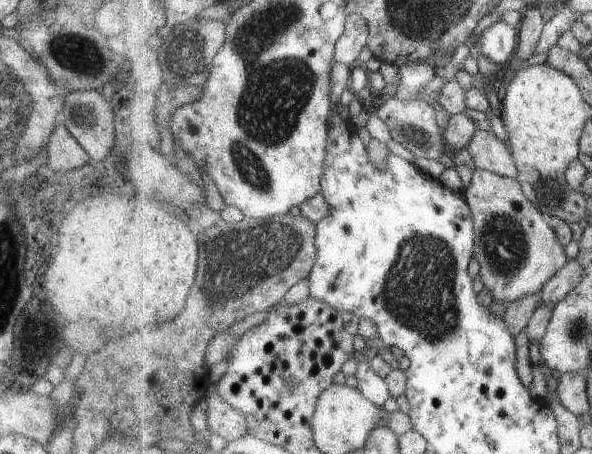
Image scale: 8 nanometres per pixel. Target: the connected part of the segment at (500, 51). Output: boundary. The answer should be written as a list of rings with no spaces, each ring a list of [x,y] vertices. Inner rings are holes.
[[[497,21],[487,28],[478,44],[481,55],[504,66],[518,52],[520,31],[507,21]]]

